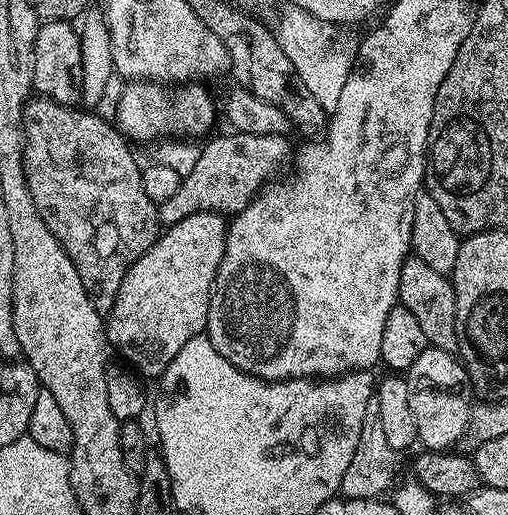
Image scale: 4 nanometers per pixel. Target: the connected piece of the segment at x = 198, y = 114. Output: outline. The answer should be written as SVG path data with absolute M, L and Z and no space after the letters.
M131 82L127 89L119 96L119 120L117 127L124 133L128 141L153 140L158 141L170 128L176 128L176 133L188 132L188 137L203 136L215 124L215 108L207 97L207 92L202 88L202 83L191 82L180 92L167 93L162 83L159 82Z

